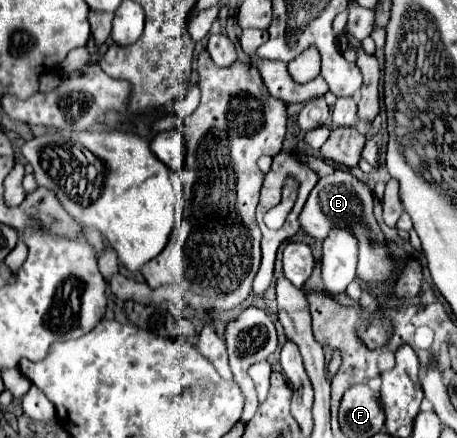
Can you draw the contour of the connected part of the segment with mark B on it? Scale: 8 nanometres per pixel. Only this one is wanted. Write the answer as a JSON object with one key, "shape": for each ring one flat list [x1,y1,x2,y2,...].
{"shape":[[336,169,332,175,320,177,316,187,310,191,308,201,300,213,300,227,302,231,318,241,326,239,326,233,330,233,334,227,346,227,354,233,358,239,358,269,356,277,370,287,370,291,378,291,382,285,388,285,388,281,394,277,396,261,390,255,388,241,374,217,374,195,368,183,358,179,348,169]]}

